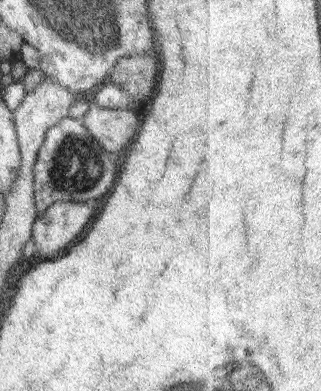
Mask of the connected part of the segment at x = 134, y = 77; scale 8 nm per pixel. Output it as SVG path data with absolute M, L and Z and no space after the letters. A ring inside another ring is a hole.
M155 54L122 57L114 64L108 80L140 102L153 97L161 69Z

